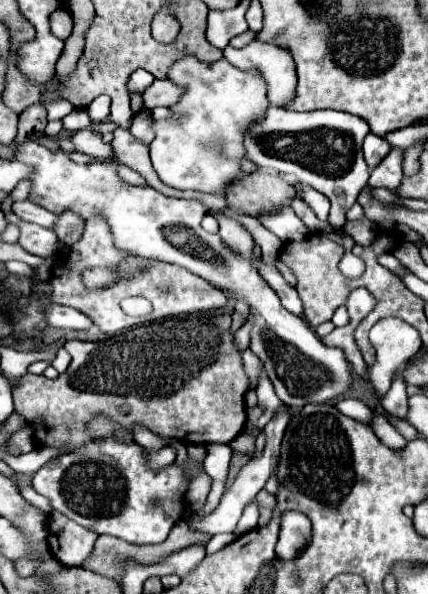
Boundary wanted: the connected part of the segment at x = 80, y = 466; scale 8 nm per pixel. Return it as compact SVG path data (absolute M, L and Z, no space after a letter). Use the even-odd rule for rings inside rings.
M90 440L80 448L74 448L68 454L48 460L32 480L32 488L50 500L50 506L76 524L96 532L110 534L122 538L132 544L160 544L166 540L170 528L178 522L178 498L184 500L184 492L188 490L188 480L182 470L172 464L162 472L152 472L146 466L142 448L136 442L120 442L120 440ZM152 500L160 500L160 506L152 506Z

